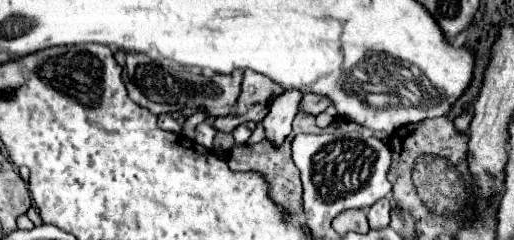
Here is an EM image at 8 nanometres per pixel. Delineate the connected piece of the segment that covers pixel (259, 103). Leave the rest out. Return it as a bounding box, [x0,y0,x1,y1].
[213,70,283,132]

